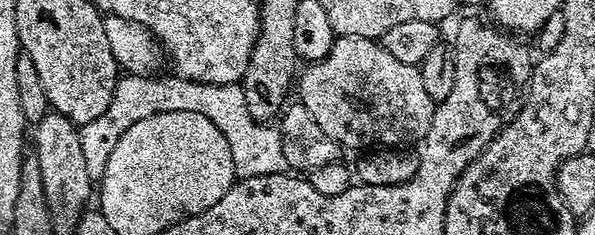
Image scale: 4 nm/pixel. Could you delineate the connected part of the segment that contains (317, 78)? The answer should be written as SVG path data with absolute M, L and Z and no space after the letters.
M337 37L324 59L303 66L298 77L298 89L299 85L299 104L304 105L306 111L314 115L314 123L318 123L318 127L322 127L322 131L326 131L326 135L345 150L404 147L410 143L407 141L423 141L430 131L434 102L430 95L426 95L426 87L422 87L419 68L394 59L390 51L380 46L379 40L371 37Z

